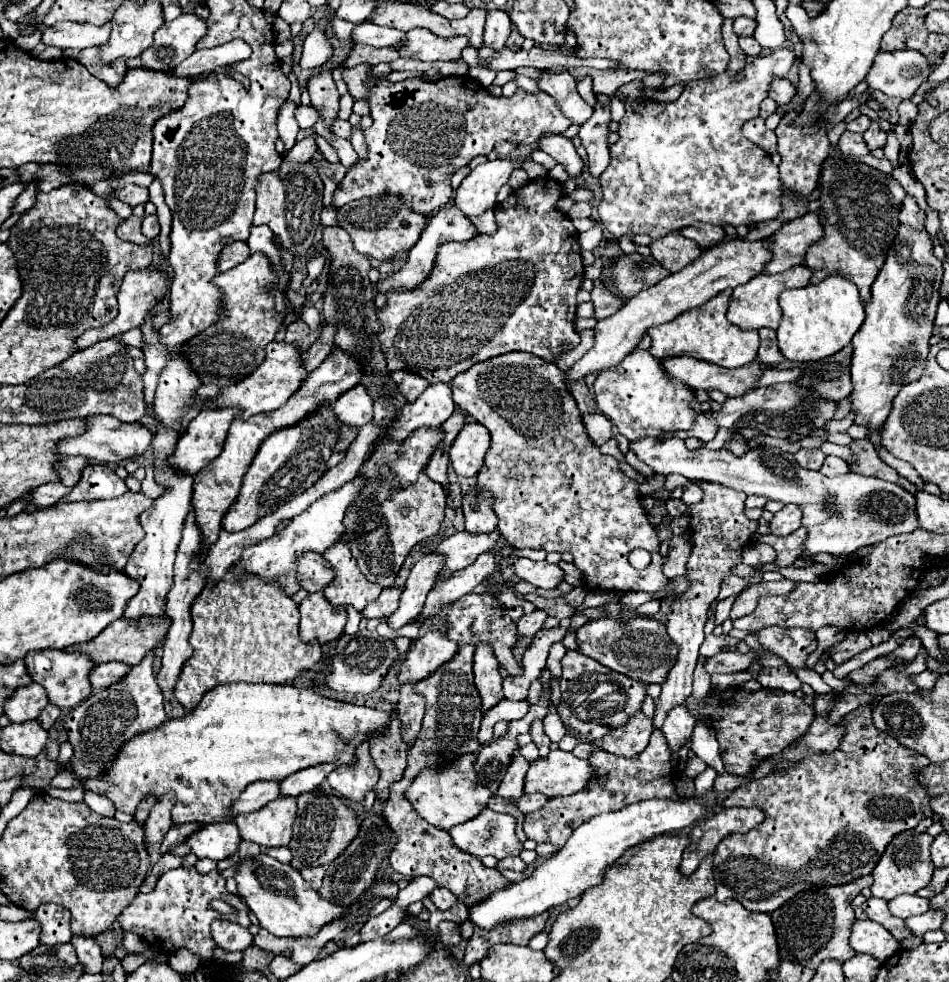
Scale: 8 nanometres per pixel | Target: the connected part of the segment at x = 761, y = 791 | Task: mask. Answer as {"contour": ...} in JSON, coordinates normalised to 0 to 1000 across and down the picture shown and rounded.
{"contour":[[[915,717],[891,727],[887,741],[891,741],[891,745],[885,762],[879,766],[849,768],[824,788],[813,786],[801,794],[782,798],[765,813],[763,821],[797,821],[807,833],[797,845],[769,849],[757,859],[752,868],[754,916],[771,914],[792,929],[811,931],[849,904],[900,898],[919,888],[932,864],[946,847],[965,843],[972,833],[982,831],[978,819],[980,809],[965,794],[965,786],[980,778],[978,772],[963,768],[940,749],[934,749],[934,745],[923,743]]]}

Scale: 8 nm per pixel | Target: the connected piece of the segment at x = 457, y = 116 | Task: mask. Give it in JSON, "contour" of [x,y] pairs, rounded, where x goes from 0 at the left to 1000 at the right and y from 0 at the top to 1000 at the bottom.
{"contour":[[[379,65],[362,71],[362,84],[373,103],[390,102],[390,118],[394,120],[394,126],[388,132],[384,132],[388,159],[375,165],[373,169],[369,169],[362,183],[352,193],[350,208],[354,212],[360,212],[362,208],[384,200],[409,198],[421,202],[424,208],[428,208],[428,212],[434,212],[436,216],[445,216],[445,220],[453,222],[459,214],[466,214],[476,202],[476,191],[474,191],[476,177],[483,171],[491,169],[504,157],[514,159],[521,153],[523,145],[535,143],[540,147],[561,147],[573,136],[592,136],[603,126],[603,122],[590,114],[584,100],[580,100],[575,94],[554,96],[552,92],[544,92],[544,96],[537,100],[516,98],[514,92],[495,77],[472,77],[462,84],[447,84],[445,79],[428,79],[415,86],[409,81],[400,81],[396,90],[388,92],[384,88],[388,71],[390,71],[388,65]]]}

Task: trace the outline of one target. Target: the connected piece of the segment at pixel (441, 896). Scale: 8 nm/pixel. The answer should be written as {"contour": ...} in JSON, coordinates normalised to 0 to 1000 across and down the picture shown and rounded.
{"contour":[[[457,904],[457,906],[451,910],[451,914],[457,919],[457,923],[459,923],[462,927],[472,927],[472,925],[481,919],[481,912],[478,912],[472,904]]]}

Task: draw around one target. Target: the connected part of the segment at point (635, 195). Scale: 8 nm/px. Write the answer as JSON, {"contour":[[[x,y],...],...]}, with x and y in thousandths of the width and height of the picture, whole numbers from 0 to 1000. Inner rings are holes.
{"contour":[[[820,49],[807,57],[801,57],[797,59],[792,65],[786,65],[786,69],[782,71],[784,73],[784,81],[782,84],[773,84],[773,77],[776,75],[767,75],[767,73],[761,73],[757,77],[750,77],[750,79],[742,79],[742,81],[736,81],[736,84],[727,84],[723,86],[719,98],[710,104],[691,104],[691,102],[683,102],[683,106],[679,110],[664,110],[666,104],[660,106],[660,118],[655,120],[653,124],[653,143],[649,147],[643,149],[643,167],[641,171],[634,175],[632,179],[632,189],[634,189],[634,198],[636,202],[632,204],[630,208],[630,218],[632,218],[632,226],[636,228],[636,232],[641,232],[649,242],[658,240],[660,236],[668,236],[668,238],[685,238],[687,244],[693,242],[693,240],[700,240],[700,238],[706,238],[706,236],[712,236],[714,232],[721,232],[721,230],[727,230],[736,224],[740,226],[748,226],[748,228],[754,228],[754,230],[761,230],[761,228],[771,228],[771,230],[780,230],[780,228],[786,228],[786,230],[792,230],[795,226],[807,226],[807,224],[816,224],[822,216],[824,216],[824,208],[822,208],[822,200],[824,200],[824,193],[822,193],[822,181],[820,181],[820,169],[813,167],[811,159],[801,153],[797,147],[792,147],[788,141],[784,141],[782,136],[782,126],[795,118],[799,118],[799,112],[801,112],[801,104],[809,98],[809,88],[811,84],[818,79],[818,77],[828,77],[835,69],[835,65],[839,63],[839,55],[830,49]]]}

